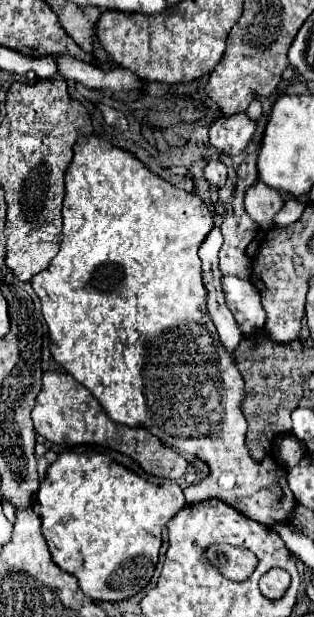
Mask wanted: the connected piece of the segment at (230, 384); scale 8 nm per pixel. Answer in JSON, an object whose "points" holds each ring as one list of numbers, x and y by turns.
{"points":[[97,133,81,135,73,147,73,153,75,153,73,161,65,173,61,249,51,259,49,267,31,279,31,287,37,293,37,297,41,299,41,311,43,311,47,325,49,325,49,335,51,335,49,348,53,359,61,367,65,367,69,375,73,375,81,385,85,385,93,393,93,397,101,403,101,407,107,411,107,415,113,421,125,423,129,427,151,429,151,433,157,435,167,447,173,447,175,451,179,451,183,455,193,455,193,457,197,457,209,465,211,473,207,479,203,479,197,485,185,487,183,493,185,493,185,499,189,505,217,497,217,499,229,503,231,507,239,509,241,513,247,513,247,517,251,517,253,521,259,521,267,527,273,527,275,523,289,523,289,517,291,517,297,501,295,501,295,497,287,485,287,469,273,457,265,457,263,461,251,459,251,453,247,451,247,443,245,443,247,419,243,415,243,399,245,399,243,375,239,375,235,353,229,353,225,349,225,345,221,343,219,333,217,333,217,329,215,329,215,325,207,313,207,289,205,289,205,283,201,277,203,271,201,271,199,247,207,239,211,229,215,227,215,215,201,201,201,197,189,193,185,189,173,187,169,181,155,175,151,169,147,169,133,153,119,149,119,147,113,147,111,143,107,143]]}

